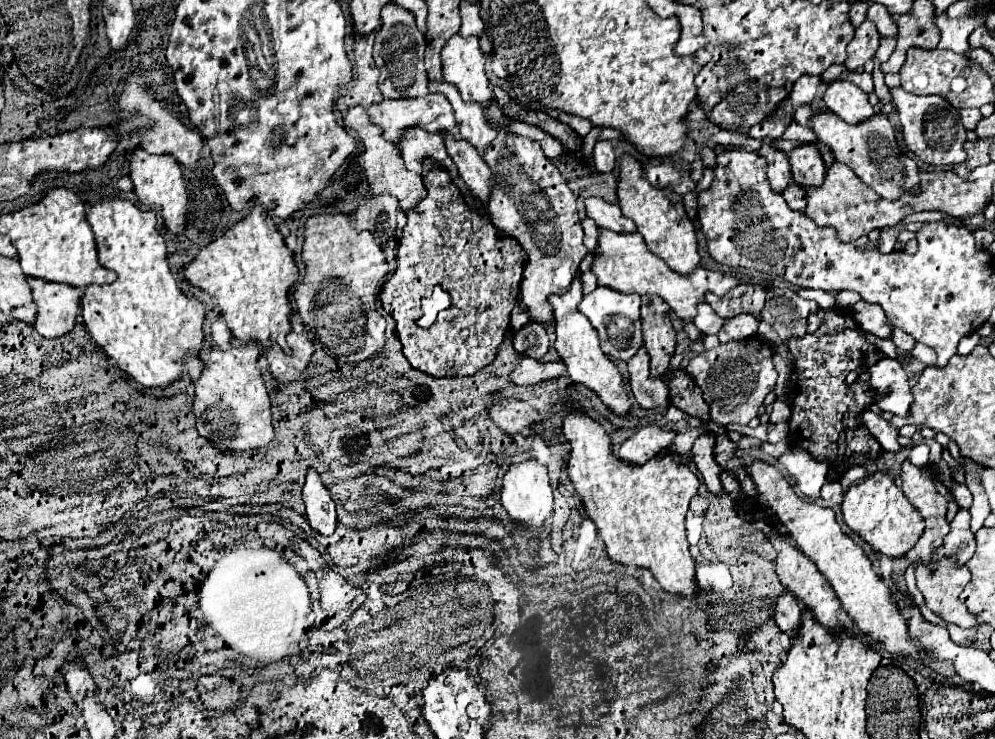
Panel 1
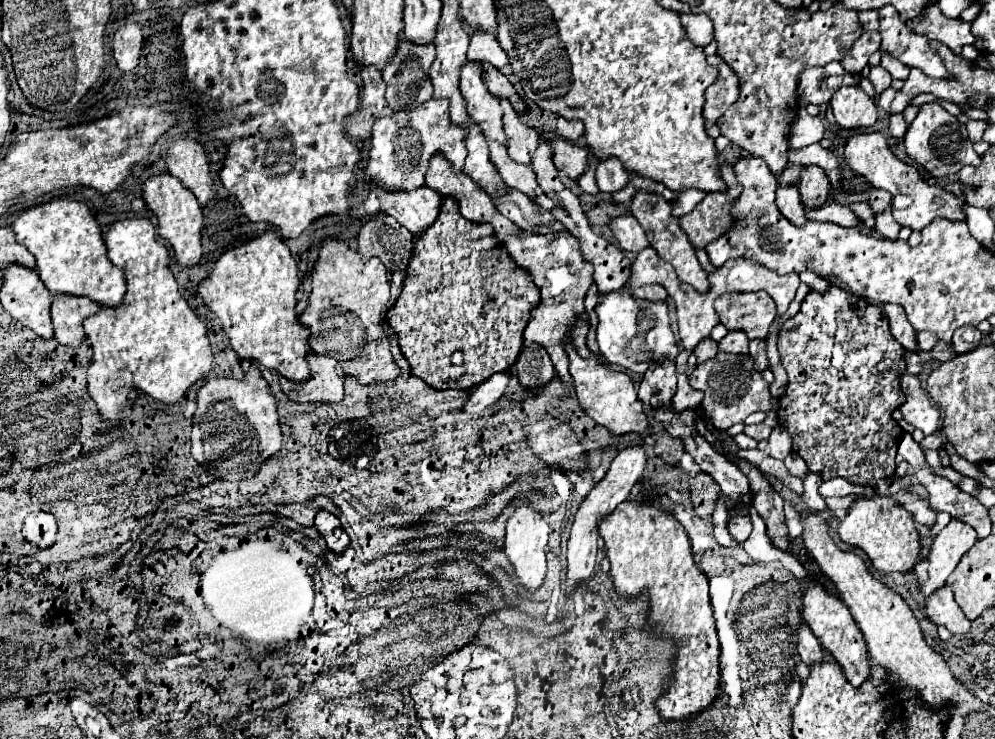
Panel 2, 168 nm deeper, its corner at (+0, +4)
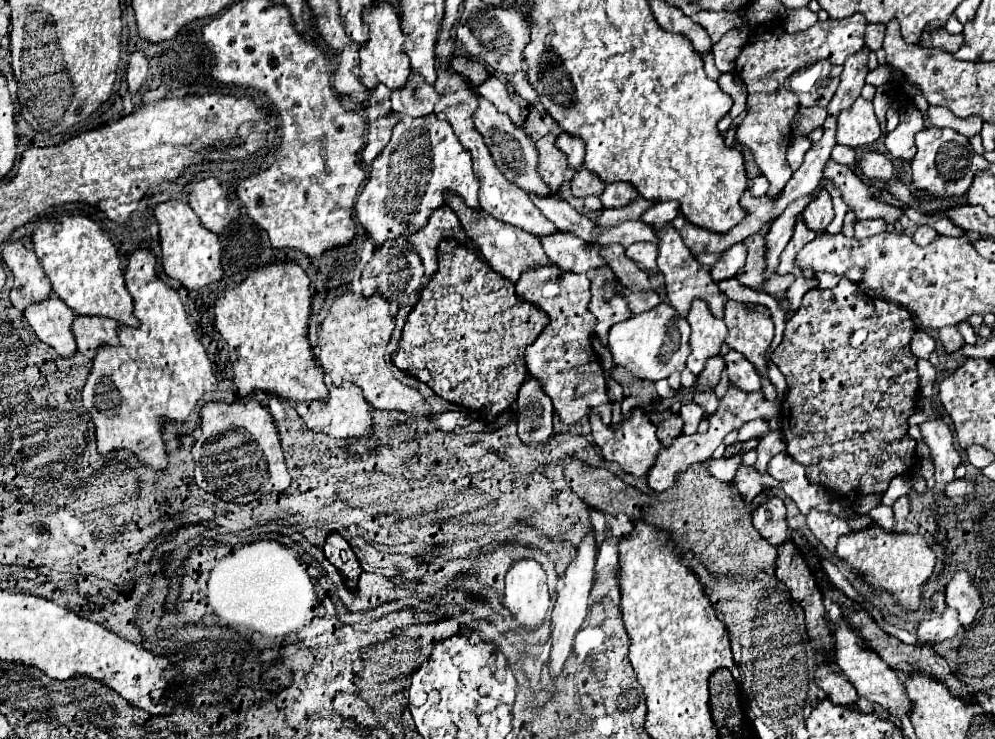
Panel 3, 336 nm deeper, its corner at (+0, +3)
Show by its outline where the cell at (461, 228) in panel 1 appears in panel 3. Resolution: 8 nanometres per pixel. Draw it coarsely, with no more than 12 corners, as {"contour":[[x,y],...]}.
{"contour":[[444,239],[396,367],[492,419],[548,315]]}

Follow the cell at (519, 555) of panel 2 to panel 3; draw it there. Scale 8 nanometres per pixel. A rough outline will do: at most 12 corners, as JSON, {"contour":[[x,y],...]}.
{"contour":[[516,559],[506,573],[506,607],[526,629],[548,613],[546,571]]}

